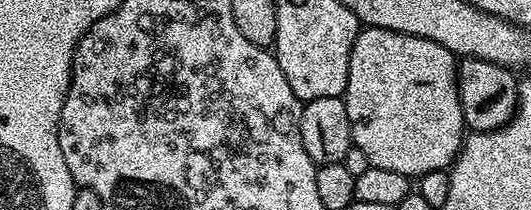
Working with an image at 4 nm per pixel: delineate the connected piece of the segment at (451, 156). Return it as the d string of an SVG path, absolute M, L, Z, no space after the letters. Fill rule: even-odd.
M364 27L360 31L349 58L345 99L351 123L351 143L365 150L371 167L397 170L397 174L412 178L420 178L430 171L450 169L463 147L465 135L456 67L455 53L429 38L406 36L384 28Z

